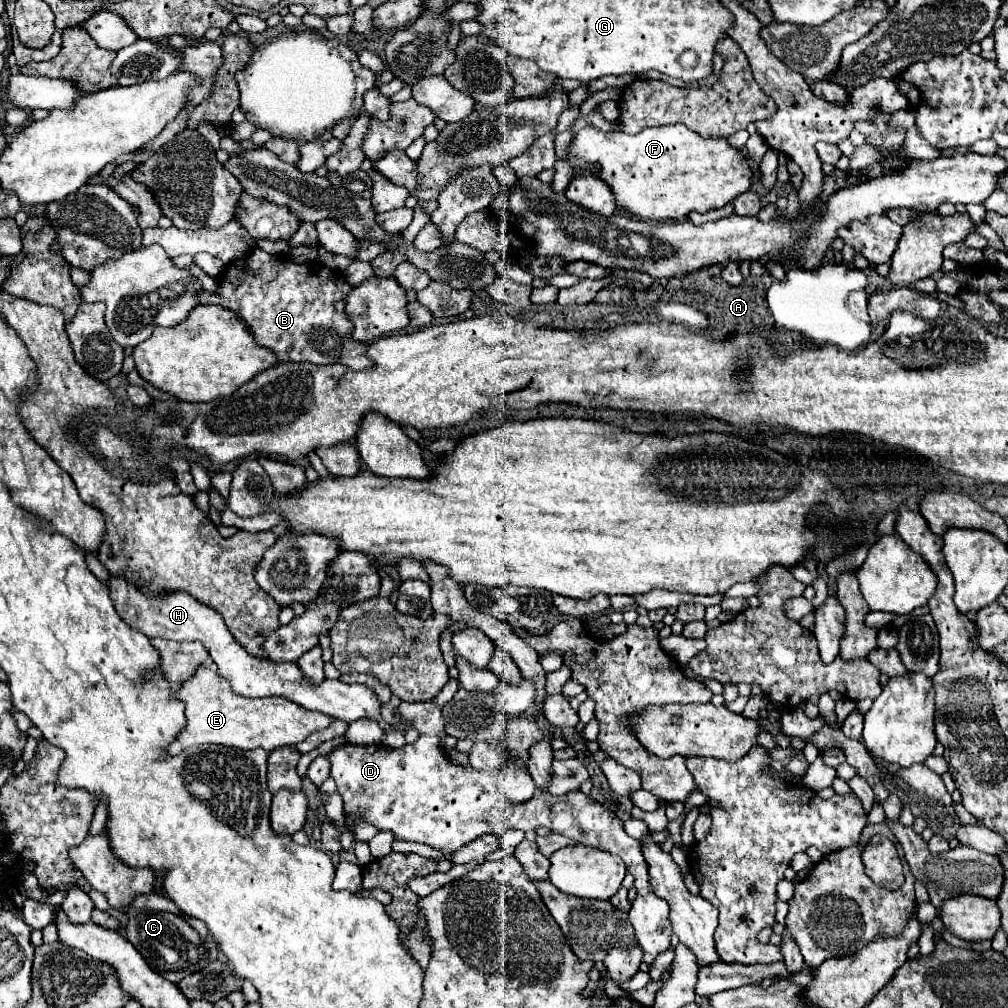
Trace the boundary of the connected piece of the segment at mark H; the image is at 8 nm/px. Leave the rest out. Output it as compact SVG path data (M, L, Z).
M111 577L109 589L111 589L113 605L117 613L121 615L121 619L133 629L139 629L141 633L145 633L147 637L151 639L165 637L173 641L201 641L205 649L209 651L211 659L217 663L219 673L231 681L233 691L237 691L239 695L253 697L253 699L281 695L303 705L309 711L319 711L333 719L343 719L347 723L353 723L355 719L373 719L377 723L381 721L381 701L377 693L371 691L367 685L357 685L357 683L347 685L343 681L325 679L323 685L315 687L307 683L297 663L271 663L271 661L261 661L257 657L251 657L229 633L229 629L223 623L223 617L215 609L195 601L185 591L175 591L169 595L149 599L141 591L137 591L133 583L121 577Z

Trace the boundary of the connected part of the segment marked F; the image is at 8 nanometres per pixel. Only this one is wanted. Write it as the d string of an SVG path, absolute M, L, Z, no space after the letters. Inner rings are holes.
M667 125L667 127L647 127L637 135L627 133L601 133L595 127L585 127L571 141L567 151L567 163L577 173L595 173L589 169L591 163L599 163L601 171L595 173L601 177L615 193L617 207L633 215L639 215L649 221L681 221L689 213L707 213L711 209L725 207L731 199L751 189L755 173L747 157L729 145L727 137L699 137L699 133L687 129L685 125Z

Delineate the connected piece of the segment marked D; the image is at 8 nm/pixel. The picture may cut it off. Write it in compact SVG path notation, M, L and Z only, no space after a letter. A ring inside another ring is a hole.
M449 679L449 683L431 701L401 701L396 716L419 727L419 739L413 745L387 749L381 745L343 743L325 755L331 763L331 777L337 783L337 793L343 799L345 813L355 823L367 821L379 831L391 831L401 841L419 841L435 849L457 851L485 833L503 835L507 829L529 831L543 825L581 845L619 855L625 861L627 871L635 877L637 897L631 903L629 921L635 929L637 941L643 951L653 957L667 951L671 947L669 905L659 899L649 885L647 861L643 861L641 843L625 833L623 821L609 807L593 801L581 791L567 795L539 795L523 805L511 805L504 793L504 768L503 771L475 771L447 761L445 749L441 747L447 737L441 709L453 699L459 687L457 679Z

